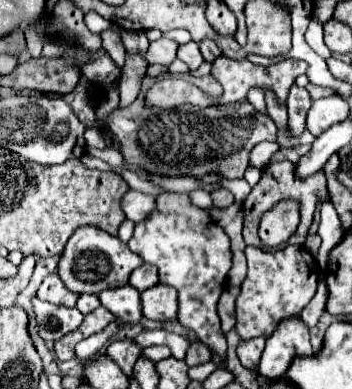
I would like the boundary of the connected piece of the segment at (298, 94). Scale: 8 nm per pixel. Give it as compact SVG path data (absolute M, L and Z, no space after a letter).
M292 86L290 88L290 96L286 100L286 108L288 108L288 128L290 128L290 134L294 138L298 138L302 132L304 132L304 122L306 122L306 112L310 108L312 100L310 100L310 94L306 92L306 88L300 88L300 86Z

